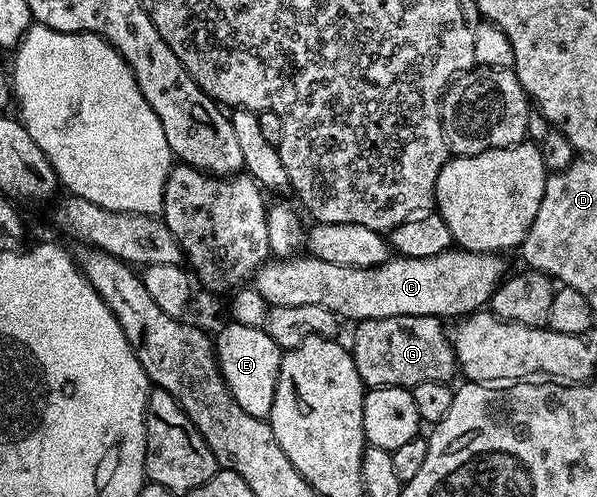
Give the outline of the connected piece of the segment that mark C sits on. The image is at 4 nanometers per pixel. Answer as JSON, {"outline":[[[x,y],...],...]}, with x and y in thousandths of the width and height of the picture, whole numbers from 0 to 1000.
{"outline":[[[754,499],[742,505],[735,515],[722,515],[720,519],[673,519],[670,515],[653,517],[650,527],[643,527],[638,535],[628,535],[623,543],[615,539],[581,539],[575,531],[548,531],[548,523],[534,523],[523,515],[492,515],[487,519],[467,519],[452,523],[430,545],[427,553],[427,581],[434,588],[434,596],[441,596],[441,604],[447,604],[452,616],[499,616],[501,612],[534,612],[534,620],[548,620],[556,632],[564,634],[566,642],[591,640],[593,650],[613,648],[623,640],[647,640],[648,636],[722,636],[740,644],[771,642],[774,636],[801,630],[821,606],[834,575],[846,565],[849,545],[846,545],[846,527],[838,509],[831,511],[804,511],[802,507],[789,507],[787,503],[774,503],[771,499]]]}

